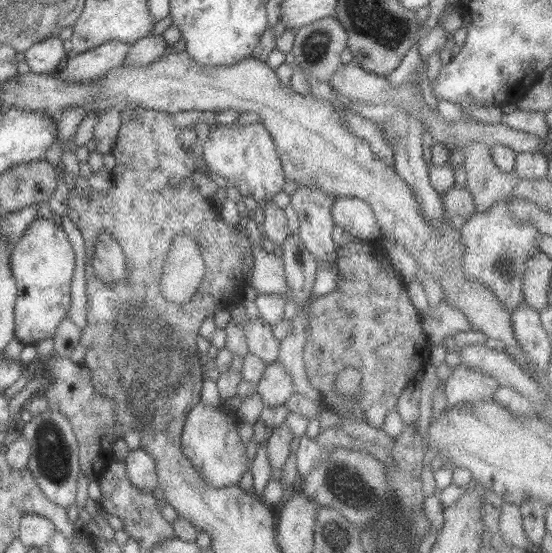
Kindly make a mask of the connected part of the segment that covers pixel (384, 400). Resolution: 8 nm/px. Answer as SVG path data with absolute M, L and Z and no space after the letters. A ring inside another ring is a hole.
M351 239L344 246L335 248L333 263L337 268L337 279L332 292L324 296L312 297L307 306L303 307L309 322L303 347L305 373L314 390L321 394L323 406L328 407L330 412L336 415L352 417L350 410L347 413L340 405L342 395L335 391L334 379L335 375L346 367L358 370L361 382L357 392L360 390L361 395L355 398L355 393L351 397L362 409L364 422L378 430L382 428L386 412L395 408L400 393L408 386L411 378L420 376L423 368L428 365L428 342L425 340L420 324L420 314L404 292L405 285L402 286L401 278L390 270L385 254L363 241ZM330 340L333 340L333 346L328 346Z

